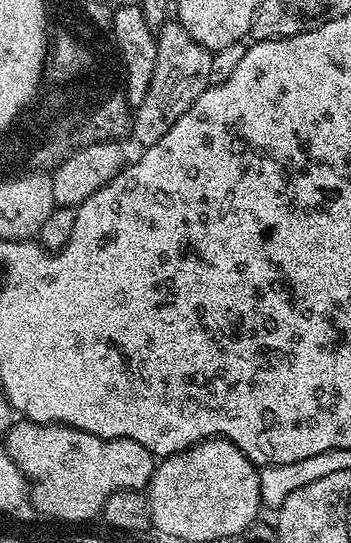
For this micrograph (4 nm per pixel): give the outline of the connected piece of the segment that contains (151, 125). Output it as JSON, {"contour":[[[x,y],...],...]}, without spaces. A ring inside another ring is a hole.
{"contour":[[[177,19],[167,20],[157,34],[156,71],[152,71],[152,83],[148,87],[148,95],[144,95],[144,103],[140,103],[132,113],[132,129],[138,132],[139,146],[155,145],[160,138],[168,135],[172,123],[200,99],[200,95],[212,84],[211,50],[205,49]]]}

